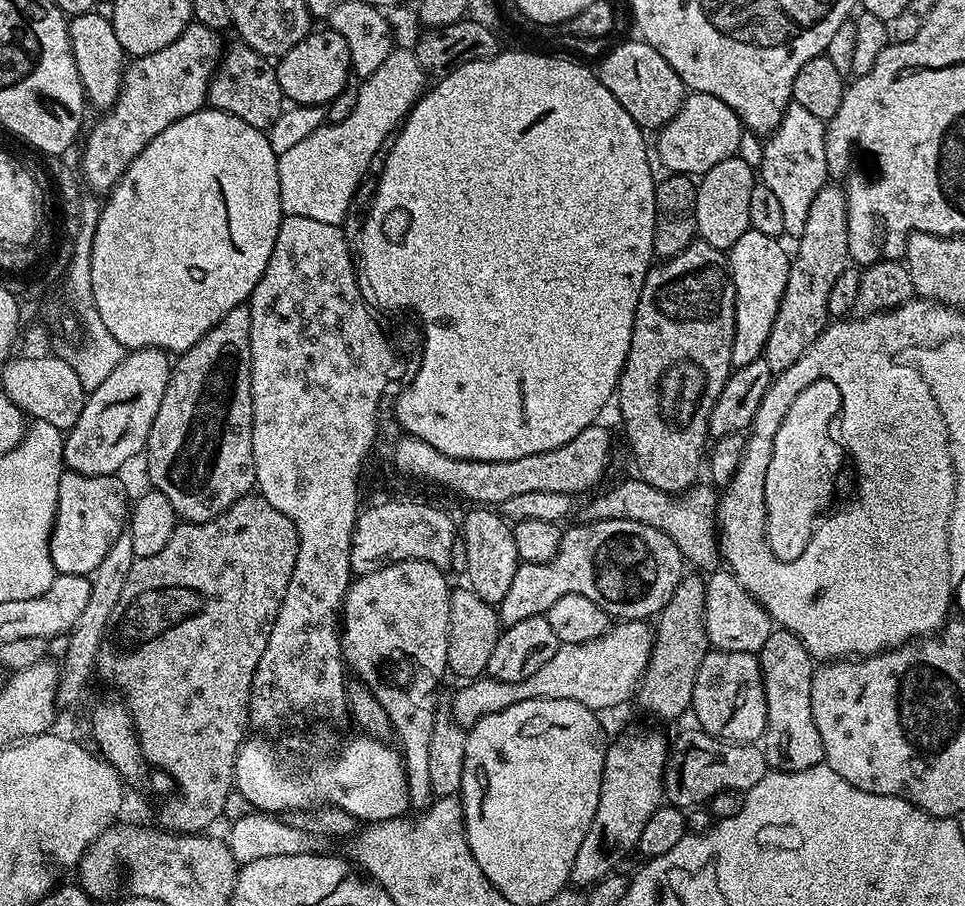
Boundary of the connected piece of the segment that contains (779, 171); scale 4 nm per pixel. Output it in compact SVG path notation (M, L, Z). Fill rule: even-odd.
M793 100L789 101L782 122L767 137L760 168L758 164L761 183L777 195L782 207L783 228L792 238L798 238L802 234L814 196L818 190L824 188L829 179L825 148L826 128L825 121L815 117L810 110L803 109Z

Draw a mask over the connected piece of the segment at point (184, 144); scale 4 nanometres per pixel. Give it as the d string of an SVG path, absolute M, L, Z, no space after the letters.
M211 106L200 108L194 114L186 114L186 118L178 118L154 142L130 162L126 174L113 186L110 195L103 201L98 226L94 234L94 246L90 258L90 286L92 287L92 305L98 310L98 318L106 325L106 330L118 338L118 342L126 350L134 348L161 348L169 354L179 354L190 350L206 330L210 330L230 310L241 307L251 297L254 286L262 278L266 266L270 262L270 254L274 250L274 242L278 238L278 226L282 219L280 207L280 183L278 182L278 152L272 149L265 133L259 128L242 122L229 112L223 112Z

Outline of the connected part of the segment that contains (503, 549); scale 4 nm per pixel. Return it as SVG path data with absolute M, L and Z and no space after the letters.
M472 506L462 520L462 552L468 563L467 587L472 589L482 602L498 606L502 598L510 591L510 582L514 582L514 574L522 563L518 554L518 546L514 546L514 534L509 521L499 511L488 506Z

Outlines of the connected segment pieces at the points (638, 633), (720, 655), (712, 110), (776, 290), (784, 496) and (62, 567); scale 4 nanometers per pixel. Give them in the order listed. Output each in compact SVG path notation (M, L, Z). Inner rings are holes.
M620 620L590 642L561 644L550 662L545 662L530 678L522 678L522 682L498 682L491 678L467 681L452 700L452 716L463 726L470 726L486 714L527 700L577 700L593 710L616 708L623 700L633 699L652 653L653 639L651 623Z
M708 651L706 658L702 658L702 666L698 666L698 678L694 678L690 712L691 715L696 715L696 720L700 723L697 725L703 731L720 740L728 740L732 744L750 744L759 741L766 726L766 694L759 659L750 652Z
M689 91L684 97L682 106L670 122L659 129L660 136L654 140L654 156L660 164L672 174L699 178L710 171L718 162L737 155L740 149L740 132L742 125L738 114L722 102L722 98L714 98L714 94L702 94Z
M749 227L746 234L742 234L742 238L738 238L738 242L734 242L732 248L727 249L726 255L728 257L728 273L732 279L732 285L734 286L734 346L732 347L732 366L733 369L741 368L742 366L750 366L750 362L761 359L764 355L764 347L766 346L766 338L770 338L770 326L774 326L774 318L778 314L778 306L782 302L784 297L784 291L786 290L786 282L788 281L788 275L792 269L792 262L790 259L790 252L780 245L781 241L774 236L767 236L766 234L758 234L758 230L754 230Z
M810 382L810 386L792 397L786 418L782 418L774 434L762 505L764 524L768 527L766 548L777 561L796 562L803 557L818 520L816 515L831 502L836 492L836 479L844 464L846 468L846 453L834 435L841 406L842 394L834 382Z
M61 471L58 482L58 502L56 503L56 521L52 524L52 537L48 540L52 565L59 575L91 577L114 542L126 532L126 521L130 513L130 499L123 489L124 480L115 476L87 476L77 472Z

